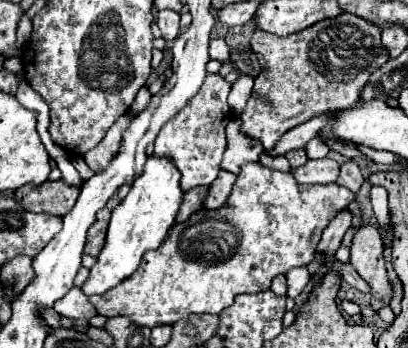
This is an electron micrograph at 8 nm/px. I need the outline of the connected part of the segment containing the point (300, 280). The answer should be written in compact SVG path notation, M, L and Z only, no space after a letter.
M298 266L298 268L292 268L286 274L286 278L288 278L288 296L296 298L296 296L300 296L304 286L310 282L310 272L306 266Z

